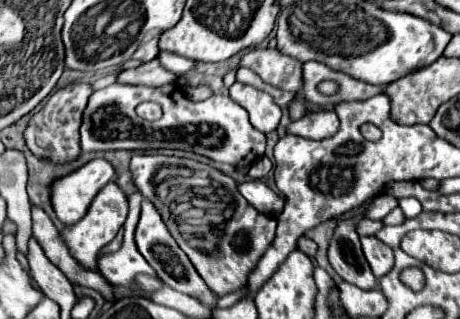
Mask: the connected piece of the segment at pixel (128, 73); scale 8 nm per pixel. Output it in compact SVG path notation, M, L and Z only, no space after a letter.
M158 59L142 63L138 67L126 69L118 75L120 83L132 83L132 85L166 85L174 83L178 77L170 71L166 71Z

